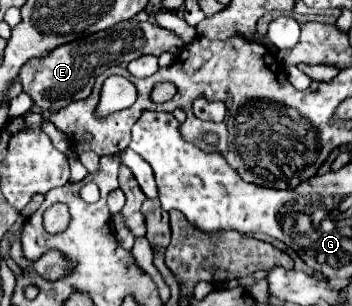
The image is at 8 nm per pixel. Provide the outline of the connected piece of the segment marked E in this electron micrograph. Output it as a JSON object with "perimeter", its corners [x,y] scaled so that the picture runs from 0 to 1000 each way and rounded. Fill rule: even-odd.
{"perimeter":[[[372,59],[361,72],[332,78],[327,92],[287,98],[264,118],[213,131],[202,144],[179,144],[145,163],[128,190],[82,196],[54,242],[54,261],[65,275],[65,294],[94,320],[99,346],[111,346],[122,366],[156,366],[207,327],[247,320],[264,294],[276,248],[310,229],[315,216],[361,209],[412,176],[429,183],[457,183],[463,170],[503,176],[514,170],[514,157],[526,157],[526,137],[497,105],[452,92],[429,65],[395,72],[389,59]]]}

